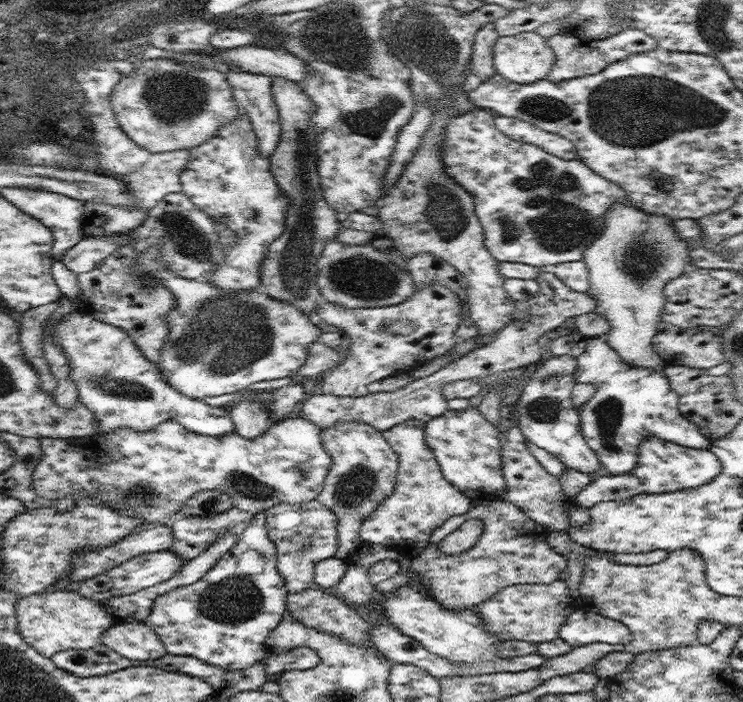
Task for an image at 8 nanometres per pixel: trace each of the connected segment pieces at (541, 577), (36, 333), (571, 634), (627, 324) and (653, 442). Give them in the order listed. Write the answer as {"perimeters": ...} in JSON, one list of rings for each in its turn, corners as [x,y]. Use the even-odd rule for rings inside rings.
{"perimeters":[[[[504,497],[489,502],[480,501],[470,512],[447,518],[431,534],[430,544],[417,556],[411,559],[403,555],[399,561],[399,573],[374,585],[373,602],[383,604],[386,595],[395,593],[414,578],[418,578],[418,582],[426,586],[435,602],[454,610],[476,607],[506,586],[550,584],[563,578],[564,571],[571,563],[550,546],[545,546],[551,532],[546,525],[538,524],[524,510],[520,510],[520,507]],[[470,519],[483,522],[483,533],[475,545],[454,556],[446,556],[440,552],[439,542]]],[[[58,302],[38,306],[22,313],[22,320],[19,323],[21,327],[20,345],[24,358],[28,360],[34,371],[38,373],[40,390],[44,392],[52,392],[57,385],[57,381],[52,377],[50,366],[44,356],[41,339],[46,320],[58,309]]],[[[583,607],[572,611],[558,629],[559,637],[574,648],[592,643],[625,645],[632,641],[631,632],[623,622]]],[[[628,197],[627,200],[619,200],[612,205],[606,213],[605,223],[602,236],[588,246],[582,256],[589,270],[590,288],[587,293],[590,298],[596,300],[594,313],[604,316],[611,327],[608,335],[604,335],[602,339],[620,355],[620,360],[626,362],[626,365],[663,372],[666,362],[653,351],[651,344],[658,330],[658,324],[662,320],[667,300],[663,293],[664,287],[667,281],[674,280],[683,273],[686,265],[691,264],[689,248],[677,235],[672,220],[667,216],[640,210]]],[[[658,437],[644,439],[640,443],[638,464],[634,470],[619,474],[600,476],[590,482],[575,496],[573,502],[589,509],[598,502],[619,501],[637,494],[660,494],[677,490],[694,490],[712,482],[722,470],[719,458],[709,449],[692,449],[664,441]]]]}

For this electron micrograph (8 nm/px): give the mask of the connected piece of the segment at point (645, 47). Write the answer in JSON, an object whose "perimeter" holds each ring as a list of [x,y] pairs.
{"perimeter":[[[627,28],[618,34],[609,36],[604,40],[583,40],[570,32],[559,33],[546,38],[548,46],[554,51],[555,61],[547,74],[550,82],[562,82],[566,79],[580,78],[586,75],[601,73],[606,66],[628,58],[631,54],[654,50],[657,42],[646,32],[637,28]]]}

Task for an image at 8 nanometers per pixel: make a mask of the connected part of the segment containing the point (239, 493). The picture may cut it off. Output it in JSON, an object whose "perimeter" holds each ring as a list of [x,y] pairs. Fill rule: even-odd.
{"perimeter":[[[302,417],[280,419],[275,422],[264,435],[260,435],[256,439],[242,438],[236,433],[230,433],[228,435],[222,435],[218,437],[206,436],[204,434],[192,433],[190,430],[186,430],[181,424],[168,419],[156,428],[146,430],[144,433],[140,433],[140,430],[134,430],[133,428],[119,428],[114,432],[100,432],[95,433],[92,436],[85,438],[44,438],[40,439],[40,446],[42,446],[42,460],[33,472],[33,489],[35,493],[40,497],[40,500],[50,500],[55,502],[62,497],[72,497],[74,500],[87,499],[88,497],[100,497],[103,501],[106,501],[113,509],[120,511],[123,515],[130,515],[131,517],[140,517],[143,520],[143,524],[170,524],[180,514],[180,510],[184,503],[194,494],[202,492],[203,490],[215,490],[220,494],[226,494],[232,499],[233,508],[239,511],[246,511],[253,515],[257,512],[264,512],[277,504],[282,502],[288,502],[290,504],[300,504],[301,502],[310,502],[317,498],[320,491],[323,489],[326,475],[330,470],[332,461],[330,455],[326,452],[326,449],[321,442],[321,428],[315,423],[310,422]]]}

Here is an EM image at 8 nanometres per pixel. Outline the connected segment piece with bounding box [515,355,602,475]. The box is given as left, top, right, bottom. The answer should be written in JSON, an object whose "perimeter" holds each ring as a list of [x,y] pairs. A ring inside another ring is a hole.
{"perimeter":[[[549,355],[549,359],[532,374],[528,374],[520,399],[515,407],[518,410],[519,425],[524,437],[535,446],[558,457],[566,467],[593,474],[601,467],[598,455],[586,444],[582,434],[579,410],[572,405],[572,387],[576,384],[576,357],[570,355]]]}

